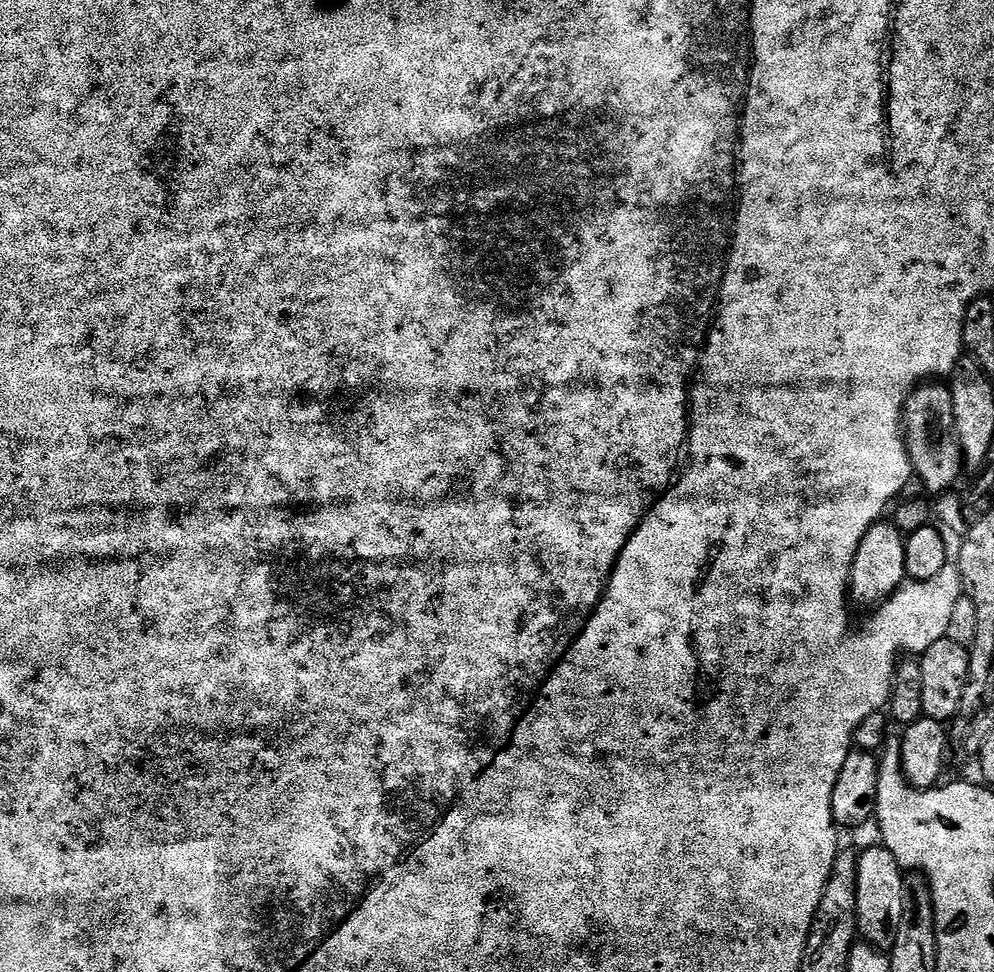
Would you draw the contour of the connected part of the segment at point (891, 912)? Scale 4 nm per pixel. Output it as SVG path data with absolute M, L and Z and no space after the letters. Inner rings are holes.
M883 846L868 848L858 856L858 906L856 926L863 943L890 950L896 941L898 926L902 926L902 890L906 872L898 858Z

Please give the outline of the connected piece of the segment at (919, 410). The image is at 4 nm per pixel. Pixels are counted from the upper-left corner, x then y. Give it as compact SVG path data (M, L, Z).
M944 382L921 383L904 406L902 427L913 473L930 491L946 491L959 478L960 468L965 467L964 455L956 437L951 387Z

